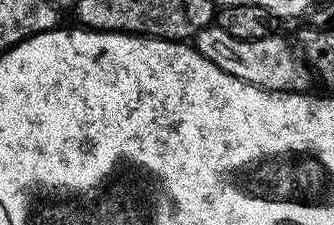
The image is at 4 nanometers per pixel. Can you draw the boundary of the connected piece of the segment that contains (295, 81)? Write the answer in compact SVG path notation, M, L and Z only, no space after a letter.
M210 26L199 30L195 38L195 47L203 58L215 62L219 70L239 78L243 82L251 82L251 86L259 86L263 90L272 92L304 92L315 80L314 73L304 55L296 47L293 48L280 34L274 34L258 40L244 40L231 38L227 30Z

